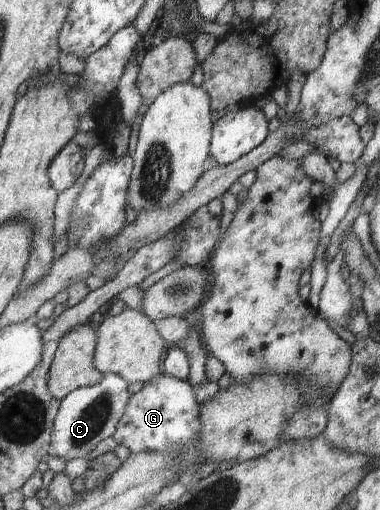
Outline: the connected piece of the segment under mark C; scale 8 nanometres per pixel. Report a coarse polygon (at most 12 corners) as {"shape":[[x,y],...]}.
{"shape":[[115,373],[61,401],[49,454],[89,458],[131,399]]}

